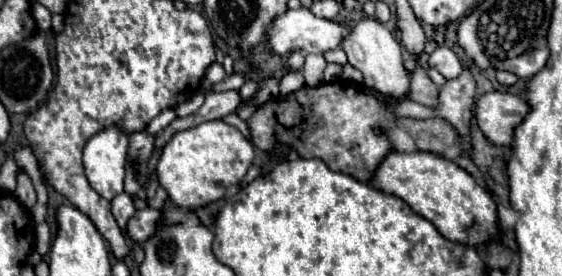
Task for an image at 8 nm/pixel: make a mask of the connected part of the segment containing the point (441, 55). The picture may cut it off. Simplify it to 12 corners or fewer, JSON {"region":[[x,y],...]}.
{"region":[[437,48],[429,66],[447,80],[457,78],[463,66],[451,48]]}

